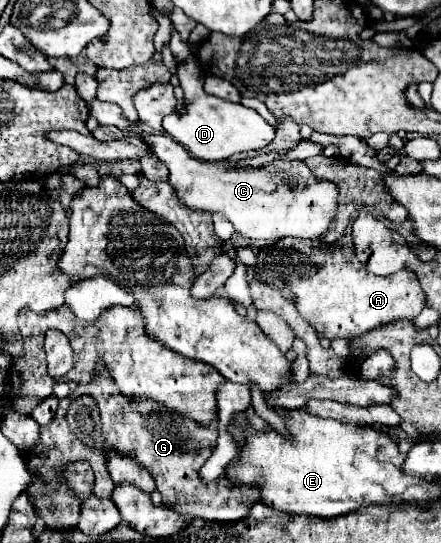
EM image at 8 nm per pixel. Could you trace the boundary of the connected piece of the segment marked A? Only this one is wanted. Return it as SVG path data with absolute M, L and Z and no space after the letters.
M278 242L272 246L264 246L258 252L258 258L262 258L262 260L258 266L254 266L256 280L260 284L272 286L276 290L284 290L284 288L292 290L294 304L296 304L300 316L316 330L318 338L328 338L328 340L358 338L358 336L370 332L372 328L378 328L380 324L388 324L388 322L400 320L400 318L412 320L424 308L424 292L422 292L414 272L402 270L402 272L396 272L392 276L370 274L370 272L366 272L366 268L356 257L354 248L346 248L346 252L344 252L344 248L340 248L340 246L336 246L336 248L328 246L328 250L324 250L324 253L311 251L308 255L304 252L298 252L294 248L282 248L282 244Z

